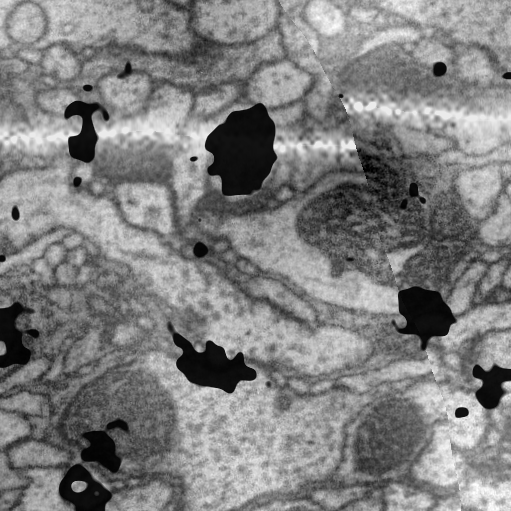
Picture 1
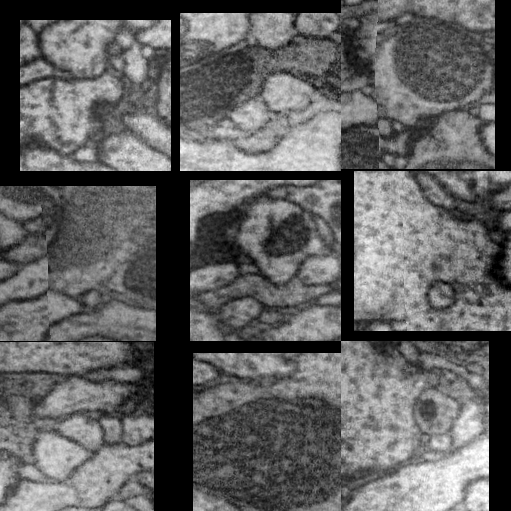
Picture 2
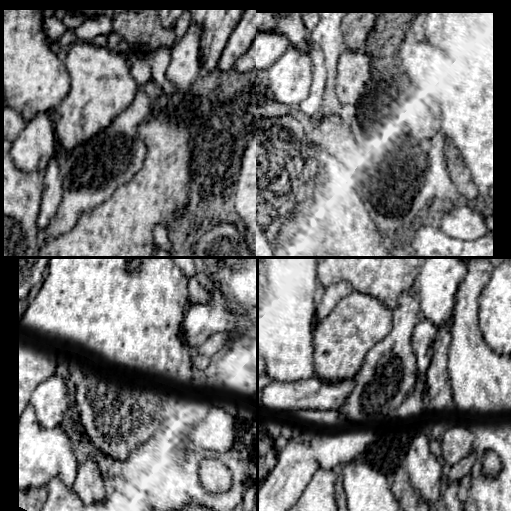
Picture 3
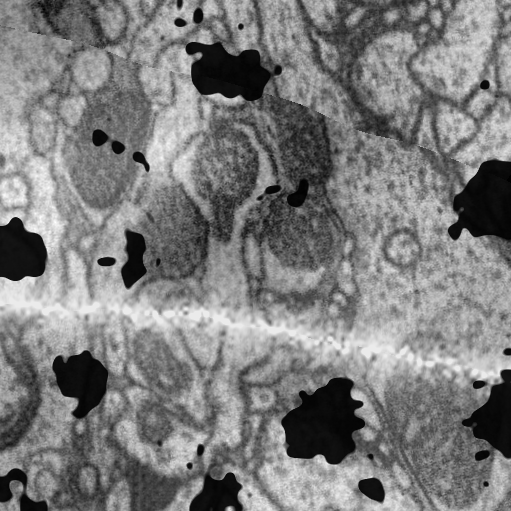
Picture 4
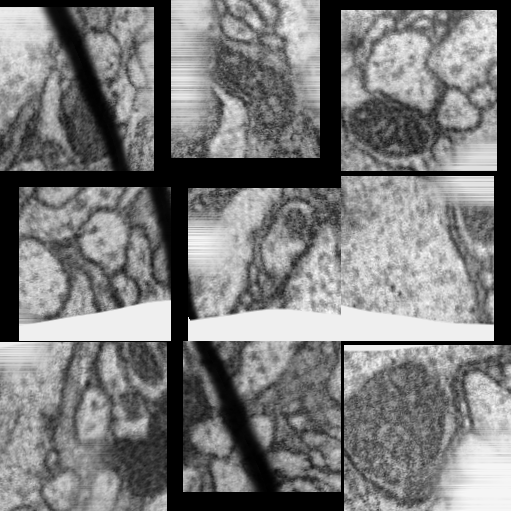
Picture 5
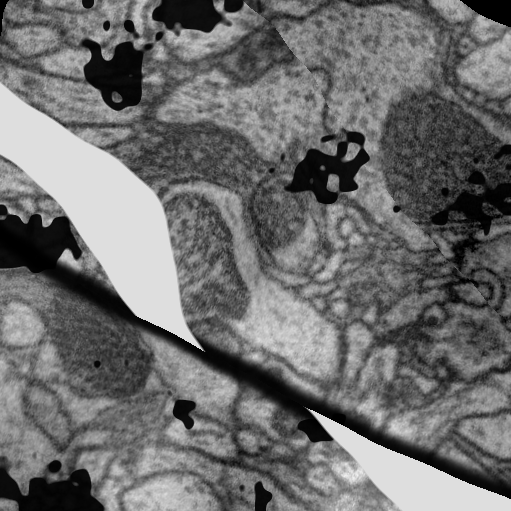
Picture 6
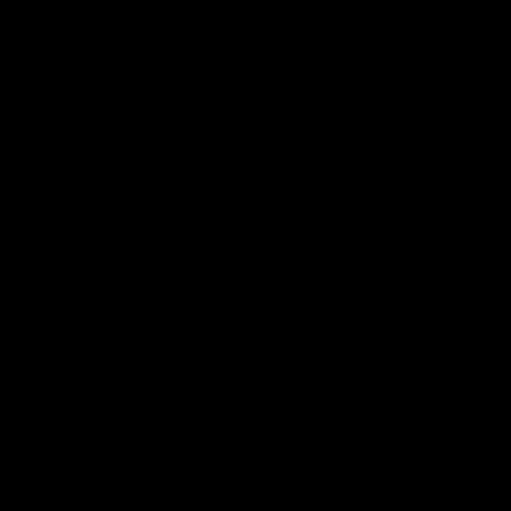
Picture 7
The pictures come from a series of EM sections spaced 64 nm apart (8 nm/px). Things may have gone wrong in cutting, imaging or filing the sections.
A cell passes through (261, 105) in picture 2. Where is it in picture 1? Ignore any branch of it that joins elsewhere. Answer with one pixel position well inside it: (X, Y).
(430, 53)

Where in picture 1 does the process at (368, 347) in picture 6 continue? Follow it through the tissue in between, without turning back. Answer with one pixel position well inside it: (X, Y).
(187, 174)

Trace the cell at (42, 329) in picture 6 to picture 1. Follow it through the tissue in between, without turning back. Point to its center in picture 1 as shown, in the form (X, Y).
(473, 66)

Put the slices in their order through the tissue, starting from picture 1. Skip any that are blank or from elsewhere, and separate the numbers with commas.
1, 5, 3, 6, 4, 2

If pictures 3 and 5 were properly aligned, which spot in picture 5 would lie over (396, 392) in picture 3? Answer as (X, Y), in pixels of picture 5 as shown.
(130, 368)

